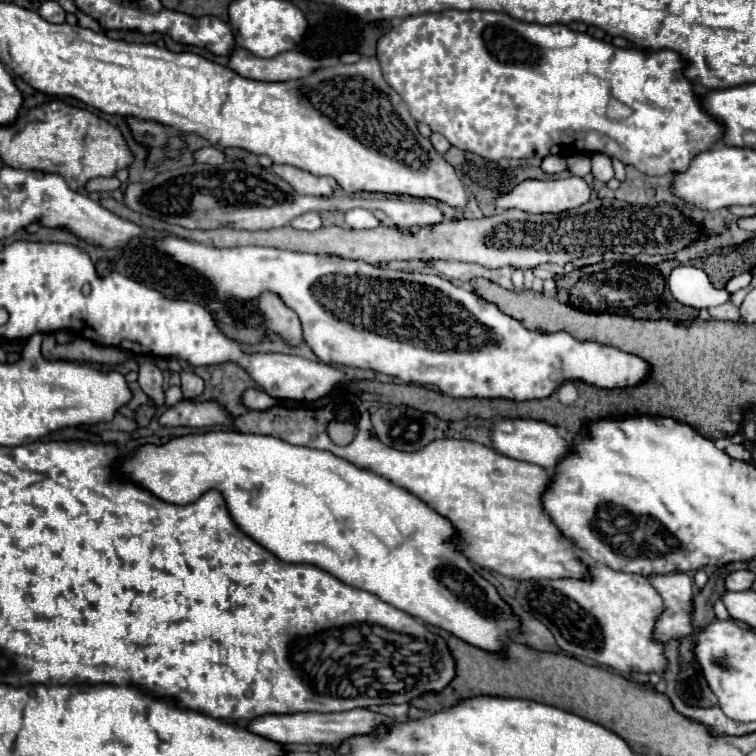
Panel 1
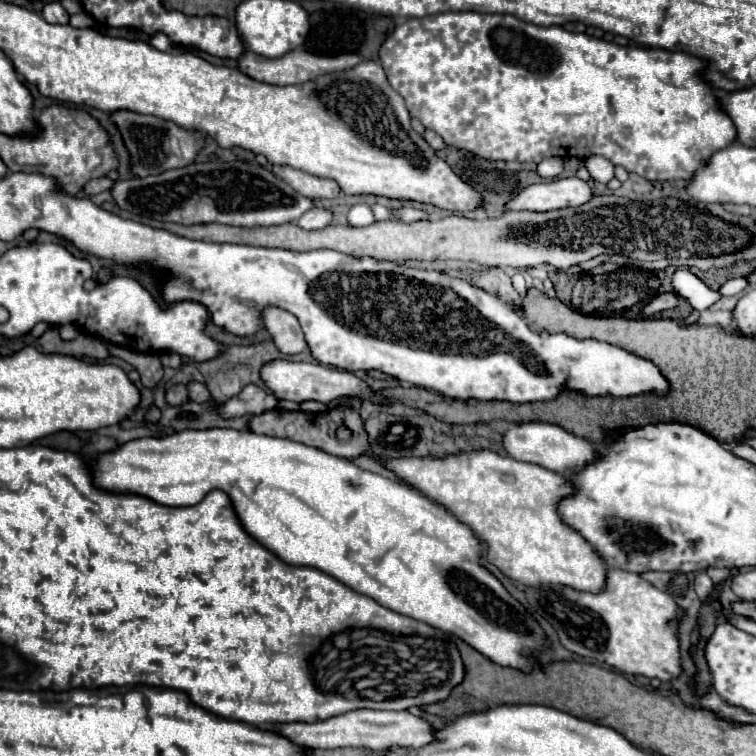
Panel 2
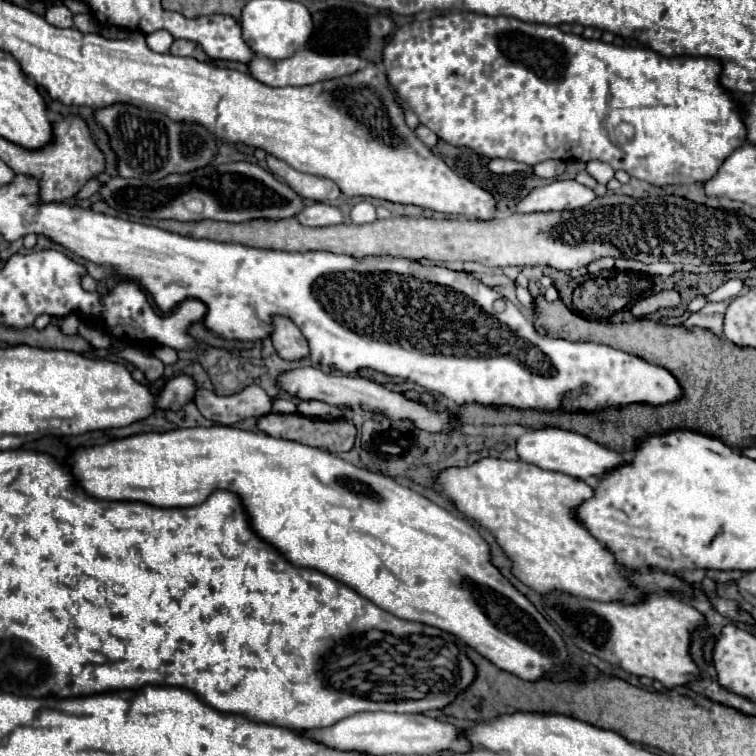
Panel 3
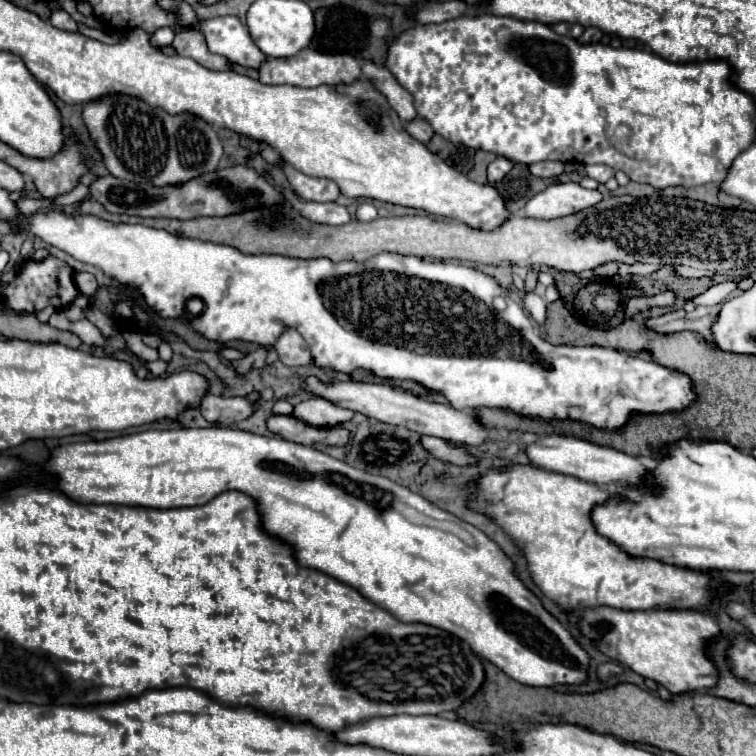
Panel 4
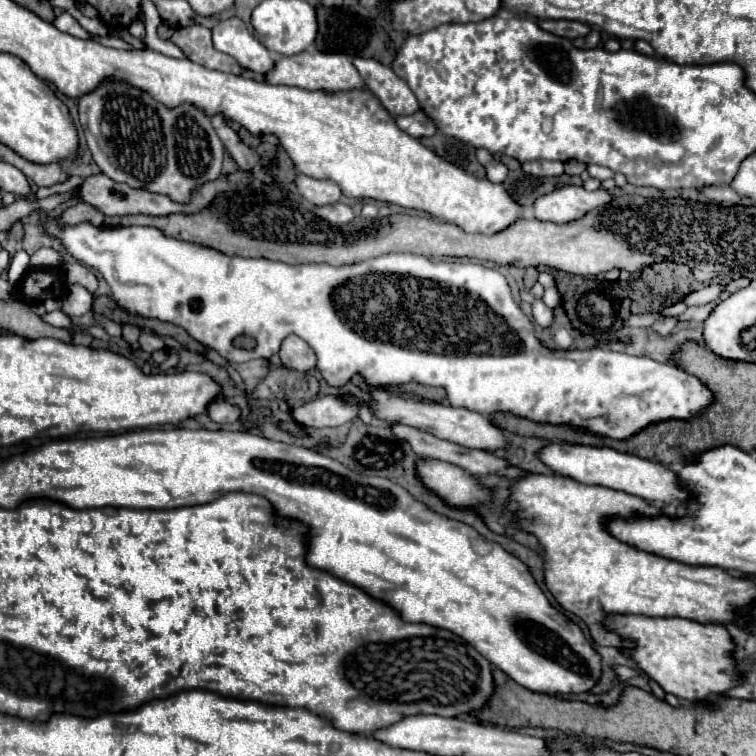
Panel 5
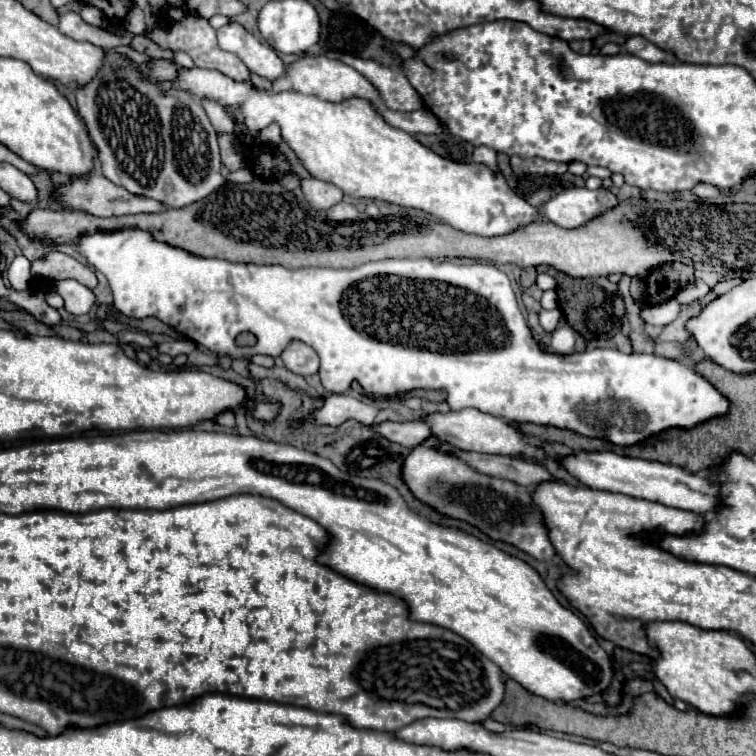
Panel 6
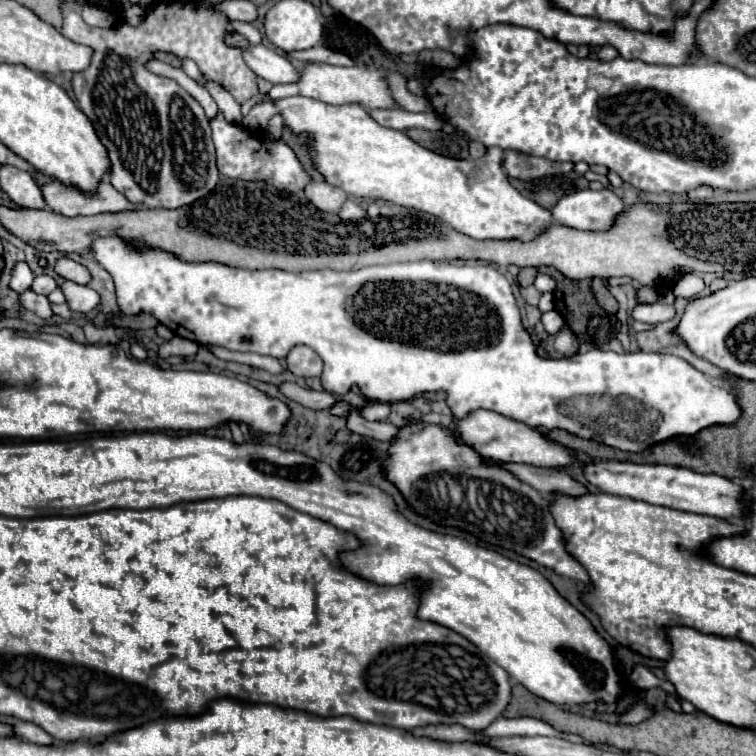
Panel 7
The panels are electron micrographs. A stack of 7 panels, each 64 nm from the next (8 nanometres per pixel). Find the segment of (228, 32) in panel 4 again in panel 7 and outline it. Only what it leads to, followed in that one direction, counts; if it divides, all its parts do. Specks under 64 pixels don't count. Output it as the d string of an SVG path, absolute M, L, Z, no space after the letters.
M232 32L226 42L230 46L240 46L244 52L244 60L246 64L264 80L272 82L272 84L292 84L296 80L300 80L300 72L292 66L292 62L274 52L272 48L260 44L260 46L252 46L244 36L240 36L238 32Z

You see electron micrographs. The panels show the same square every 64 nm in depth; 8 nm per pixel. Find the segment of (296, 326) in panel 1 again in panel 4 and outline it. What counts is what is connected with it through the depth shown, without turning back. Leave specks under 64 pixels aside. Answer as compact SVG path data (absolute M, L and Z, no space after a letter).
M286 328L284 334L278 338L276 352L280 356L280 362L286 366L308 366L308 364L312 364L312 354L310 354L308 344L292 328Z

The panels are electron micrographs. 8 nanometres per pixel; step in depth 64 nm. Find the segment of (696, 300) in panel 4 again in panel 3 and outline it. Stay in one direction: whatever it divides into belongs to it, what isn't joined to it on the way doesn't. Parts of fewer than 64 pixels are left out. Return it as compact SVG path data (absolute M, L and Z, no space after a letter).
M730 280L730 282L726 282L726 284L718 286L714 292L706 294L706 300L708 300L708 302L722 302L722 300L730 300L730 298L738 296L738 294L742 292L742 288L744 288L742 280Z

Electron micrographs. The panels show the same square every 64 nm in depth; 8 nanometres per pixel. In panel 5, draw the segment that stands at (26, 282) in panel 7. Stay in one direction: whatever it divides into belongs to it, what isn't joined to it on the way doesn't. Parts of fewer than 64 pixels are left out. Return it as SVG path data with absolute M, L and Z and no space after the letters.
M20 250L14 258L12 258L12 262L10 262L10 266L8 266L8 282L10 282L10 286L20 286L20 280L26 276L26 272L28 272L28 264L30 264L30 256L24 252L24 250Z

